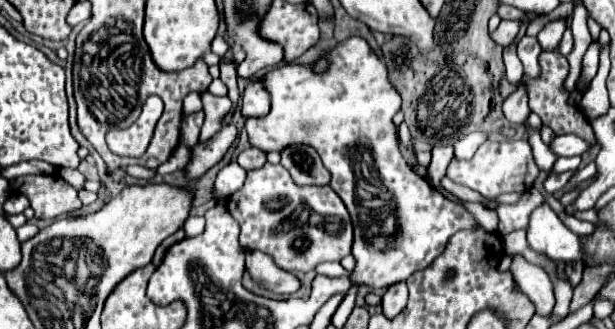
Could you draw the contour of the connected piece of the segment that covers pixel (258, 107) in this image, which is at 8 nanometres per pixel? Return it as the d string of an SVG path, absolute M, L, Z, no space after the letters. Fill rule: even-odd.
M254 77L242 95L242 107L240 113L244 119L248 117L264 117L266 113L270 113L270 93L266 91L266 87L260 81L262 77Z

